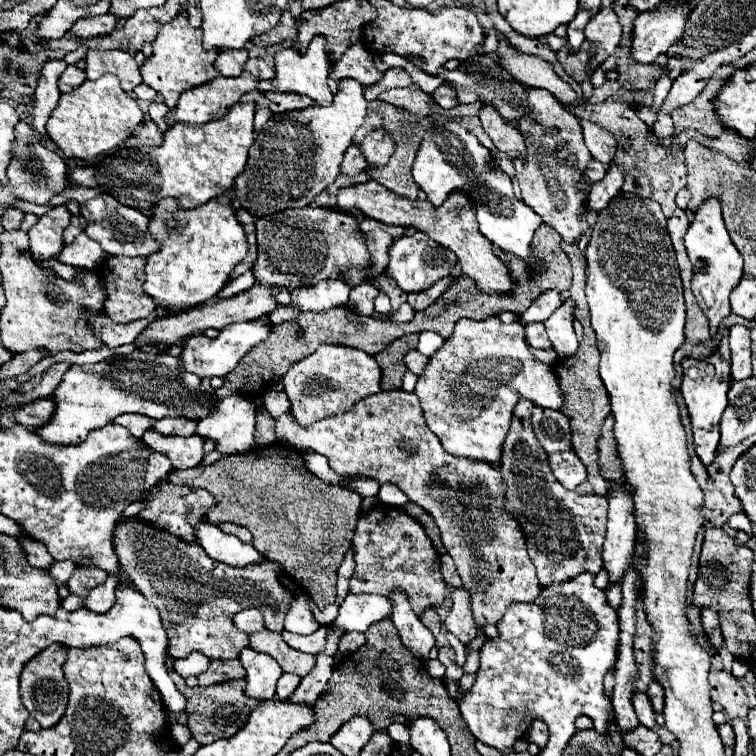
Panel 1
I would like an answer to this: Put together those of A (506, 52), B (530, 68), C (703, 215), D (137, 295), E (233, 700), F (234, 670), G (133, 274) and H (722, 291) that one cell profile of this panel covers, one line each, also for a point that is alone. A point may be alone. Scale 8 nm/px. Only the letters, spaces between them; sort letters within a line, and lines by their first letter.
A B
C H
D G
E
F

